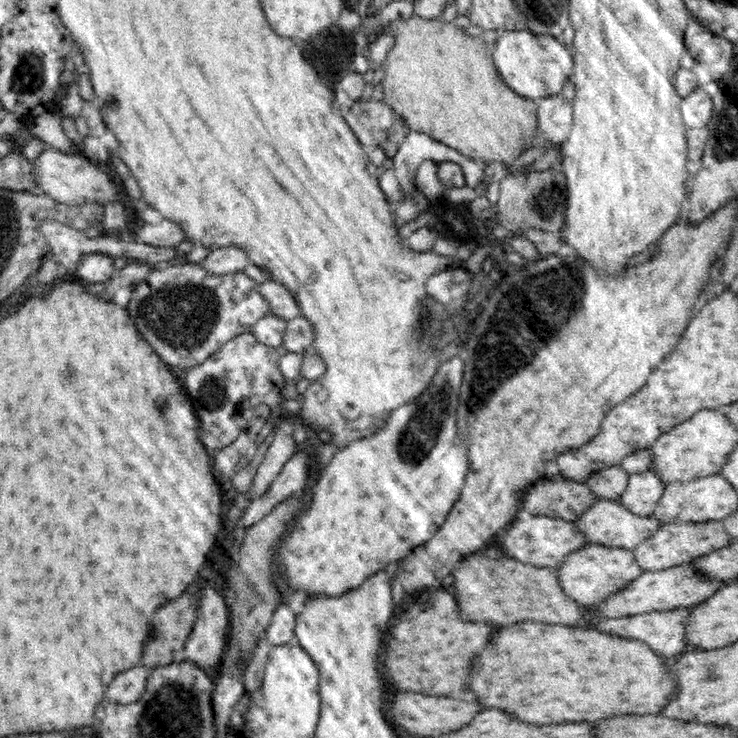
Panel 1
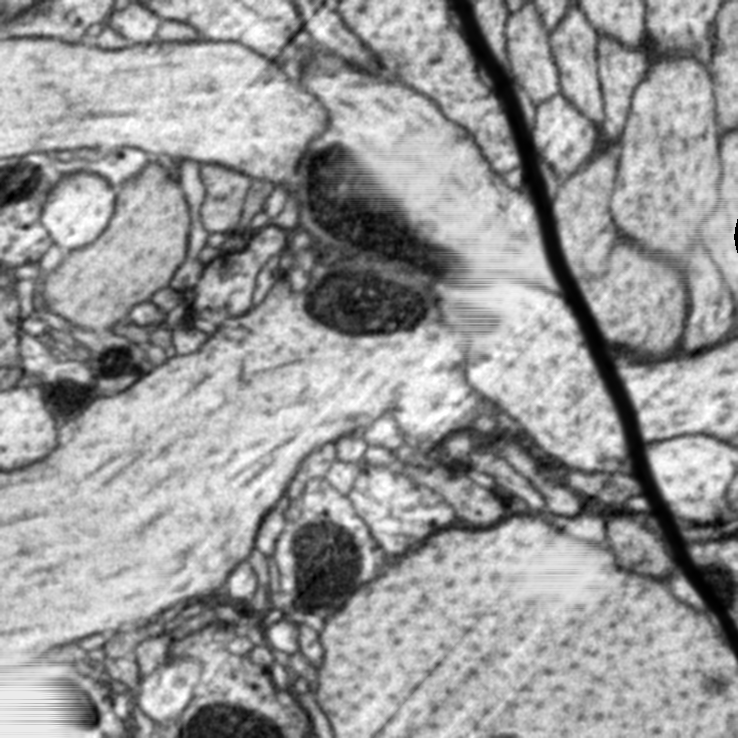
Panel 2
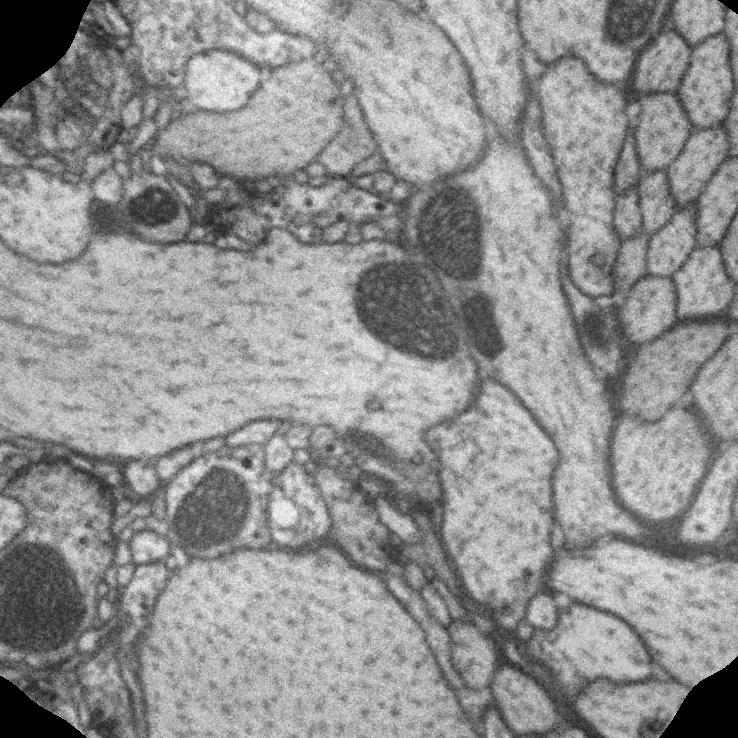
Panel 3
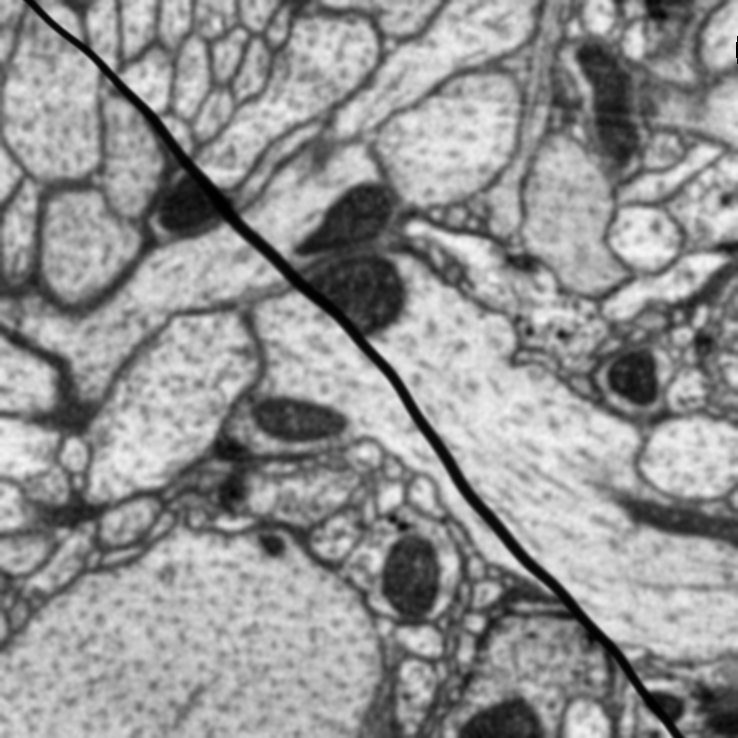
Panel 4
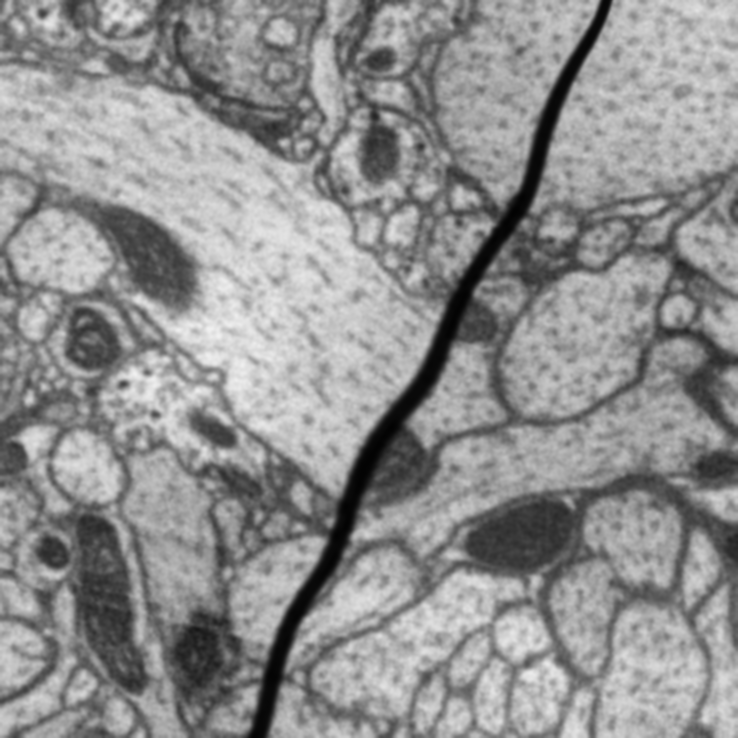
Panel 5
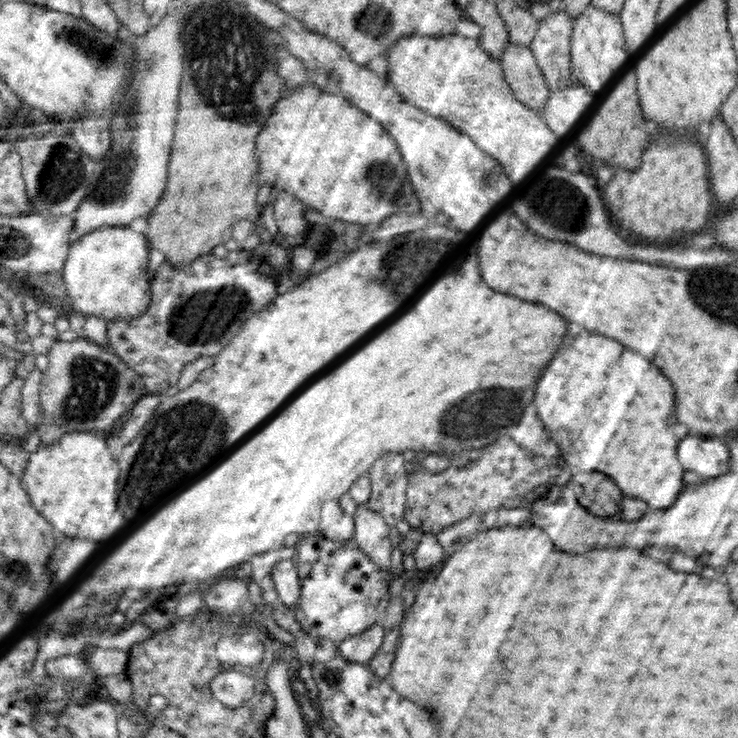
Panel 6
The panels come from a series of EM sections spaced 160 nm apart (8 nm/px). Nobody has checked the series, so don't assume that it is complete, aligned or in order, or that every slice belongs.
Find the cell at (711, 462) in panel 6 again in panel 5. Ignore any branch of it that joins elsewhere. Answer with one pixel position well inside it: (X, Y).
(679, 309)

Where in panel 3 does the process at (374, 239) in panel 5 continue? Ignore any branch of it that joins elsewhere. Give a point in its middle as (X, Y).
(259, 434)

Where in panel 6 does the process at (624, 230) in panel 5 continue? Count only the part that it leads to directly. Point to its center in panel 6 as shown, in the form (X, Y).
(599, 492)

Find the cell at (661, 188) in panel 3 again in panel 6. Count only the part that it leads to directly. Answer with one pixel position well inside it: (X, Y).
(523, 26)

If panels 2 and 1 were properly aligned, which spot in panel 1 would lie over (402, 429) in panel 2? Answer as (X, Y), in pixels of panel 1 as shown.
(304, 391)

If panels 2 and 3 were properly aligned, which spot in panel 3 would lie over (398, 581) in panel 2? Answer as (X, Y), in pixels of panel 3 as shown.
(257, 555)

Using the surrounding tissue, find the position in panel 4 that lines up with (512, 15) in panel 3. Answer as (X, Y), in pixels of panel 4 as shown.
(456, 4)

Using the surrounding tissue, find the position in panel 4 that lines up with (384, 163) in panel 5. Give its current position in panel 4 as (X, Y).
(397, 574)

